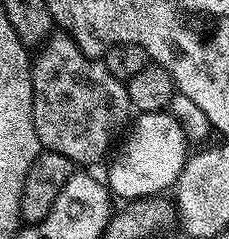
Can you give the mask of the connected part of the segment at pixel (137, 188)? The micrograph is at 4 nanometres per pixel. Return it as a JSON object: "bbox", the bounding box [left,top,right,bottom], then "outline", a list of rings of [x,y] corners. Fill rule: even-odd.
{"bbox":[105,111,189,203],"outline":[[[167,111],[139,113],[130,122],[131,134],[122,138],[123,146],[121,141],[118,146],[119,154],[117,149],[110,158],[111,166],[107,169],[107,177],[105,176],[105,184],[116,198],[124,197],[122,200],[130,203],[139,200],[140,197],[166,194],[181,175],[189,156],[187,137],[183,134],[182,123],[169,114]]]}

